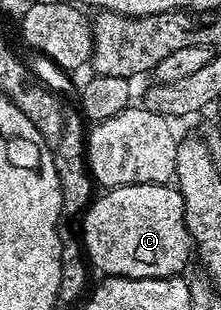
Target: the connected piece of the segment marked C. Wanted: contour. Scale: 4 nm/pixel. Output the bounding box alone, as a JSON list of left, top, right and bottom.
[83,183,191,279]

